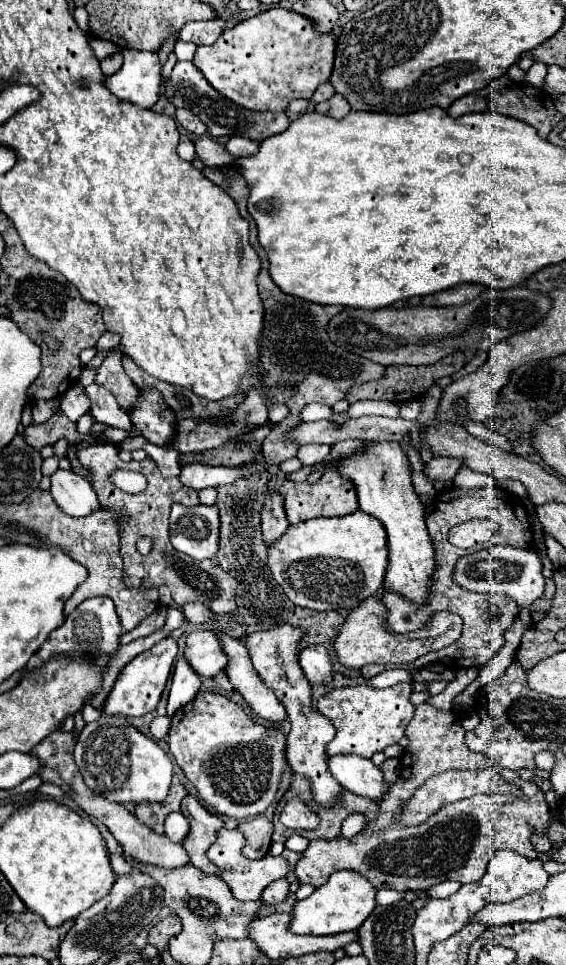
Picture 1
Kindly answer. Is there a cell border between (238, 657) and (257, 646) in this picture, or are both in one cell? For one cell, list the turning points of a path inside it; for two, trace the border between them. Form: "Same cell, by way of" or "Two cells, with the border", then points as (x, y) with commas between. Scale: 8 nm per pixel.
Two cells, with the border (239, 638), (242, 644), (245, 644), (254, 670), (258, 673), (260, 680), (272, 690), (278, 697), (278, 700), (284, 705), (287, 717)

